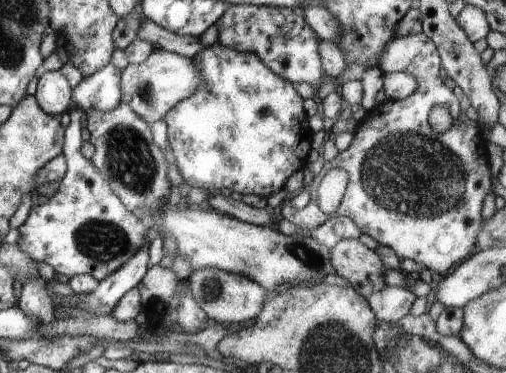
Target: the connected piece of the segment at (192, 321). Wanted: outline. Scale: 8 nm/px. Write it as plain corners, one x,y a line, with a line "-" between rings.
179,279
176,288
176,296
180,297
180,305
178,306
178,324
181,325
185,332
195,334
203,328
204,322
209,320
207,313
197,304
192,291
184,279

